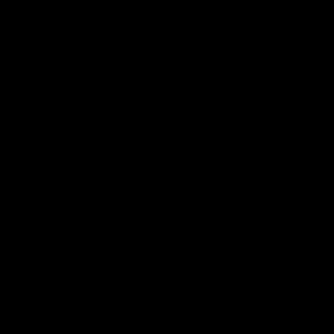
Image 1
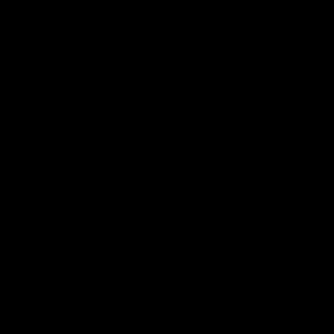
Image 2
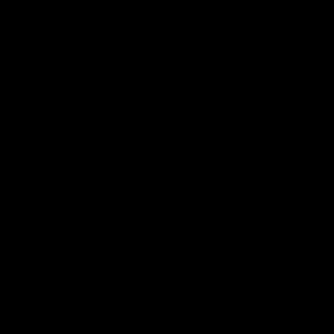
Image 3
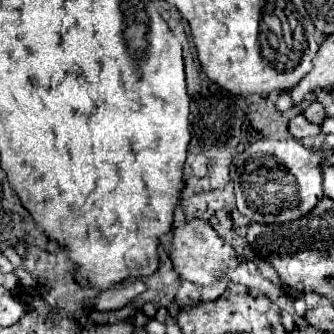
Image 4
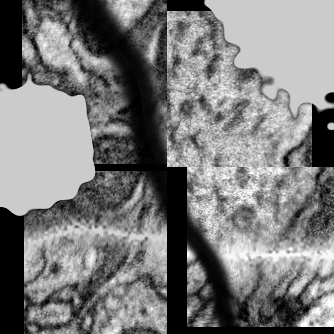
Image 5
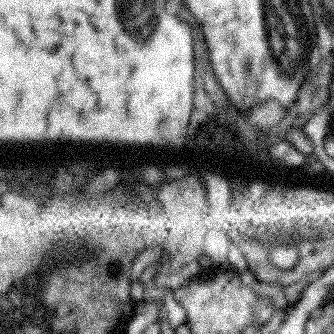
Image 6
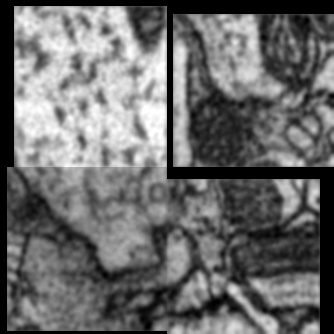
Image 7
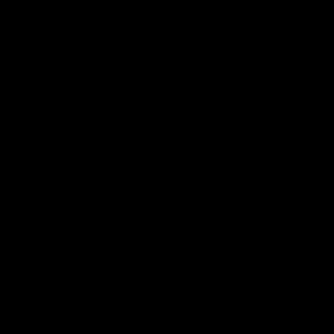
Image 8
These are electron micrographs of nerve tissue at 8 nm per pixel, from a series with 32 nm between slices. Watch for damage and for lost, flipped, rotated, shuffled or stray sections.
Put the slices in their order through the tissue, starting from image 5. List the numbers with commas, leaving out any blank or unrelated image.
5, 4, 7, 6

